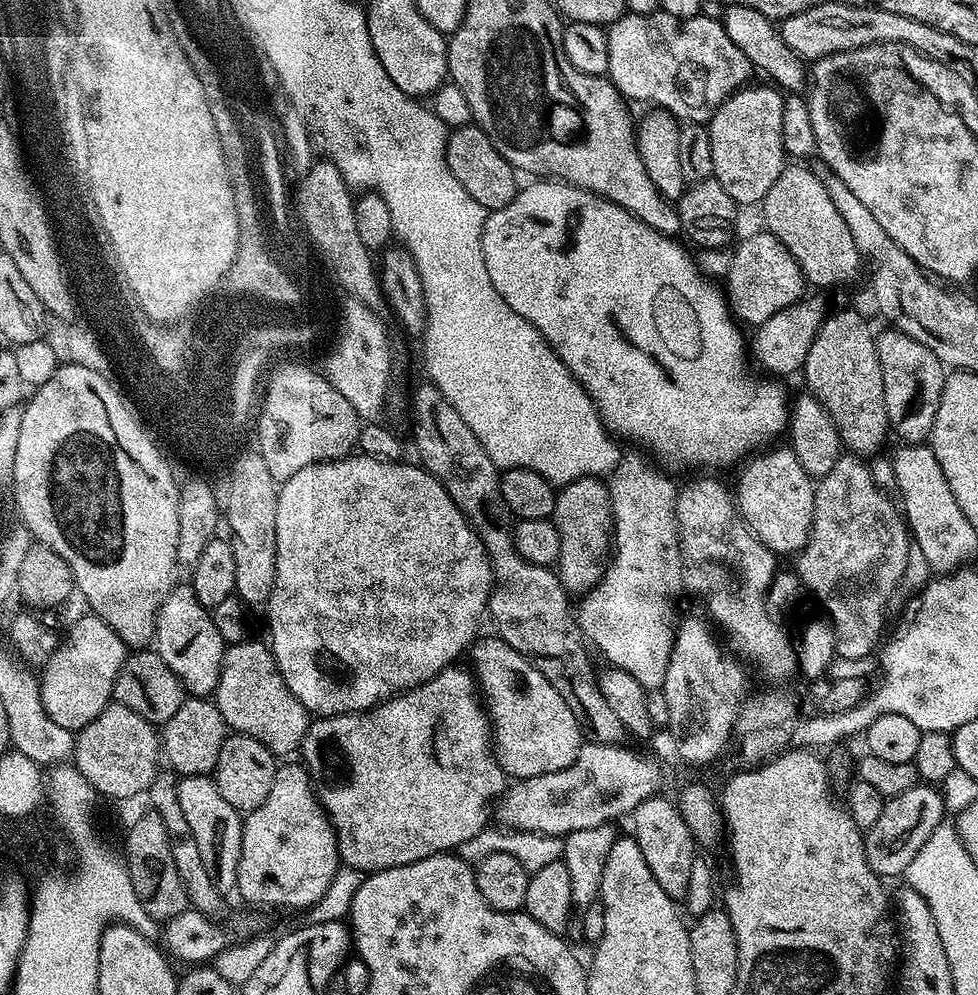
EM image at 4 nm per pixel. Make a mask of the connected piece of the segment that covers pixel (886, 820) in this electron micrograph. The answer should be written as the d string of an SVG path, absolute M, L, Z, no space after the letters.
M917 786L897 796L887 797L878 822L874 822L874 826L870 826L863 833L866 862L877 876L903 877L908 871L910 862L914 862L914 854L922 850L926 838L930 838L932 831L945 819L943 795L932 788L935 787Z

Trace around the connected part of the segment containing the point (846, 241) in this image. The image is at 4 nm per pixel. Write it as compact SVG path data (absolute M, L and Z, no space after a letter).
M800 162L789 163L778 174L778 182L770 186L766 198L762 201L764 208L764 220L767 231L772 233L790 254L798 262L802 270L805 281L809 285L817 284L820 288L836 288L839 284L848 284L860 272L862 257L858 246L854 246L854 238L850 238L850 230L846 227L846 222L842 222L842 214L834 207L834 201L830 199L830 194L826 194L826 186L818 182L818 178L812 173L811 167Z

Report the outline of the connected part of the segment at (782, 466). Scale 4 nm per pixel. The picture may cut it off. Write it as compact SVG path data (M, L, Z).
M783 447L772 448L769 452L760 450L749 455L743 465L745 468L736 480L736 488L734 484L736 507L740 509L744 523L780 558L798 554L806 546L812 529L816 493L813 477L802 470L802 462L798 462L791 447Z

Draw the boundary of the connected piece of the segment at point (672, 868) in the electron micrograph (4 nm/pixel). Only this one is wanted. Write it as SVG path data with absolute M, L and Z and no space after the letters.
M664 794L648 796L631 812L631 820L631 835L638 842L638 850L642 850L642 858L646 858L646 866L650 866L650 874L654 874L654 882L668 896L683 897L690 886L690 870L698 859L698 845L675 803Z

